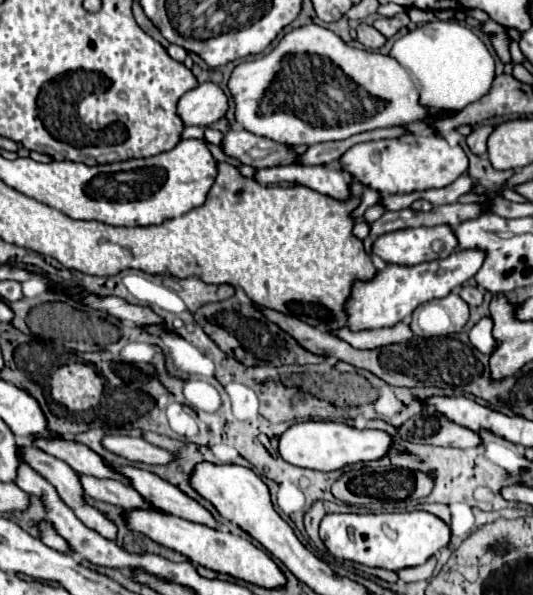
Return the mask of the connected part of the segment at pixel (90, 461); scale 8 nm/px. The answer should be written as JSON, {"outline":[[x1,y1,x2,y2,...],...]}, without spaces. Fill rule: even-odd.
{"outline":[[53,438,53,442,35,442,35,446,45,450,47,454,67,462,77,474,89,474,95,478,111,478,111,480,119,480,123,484,131,484,131,480,127,476,117,472,113,466,105,464,97,452,93,452,91,448,87,448,79,442,65,440,65,438]]}

